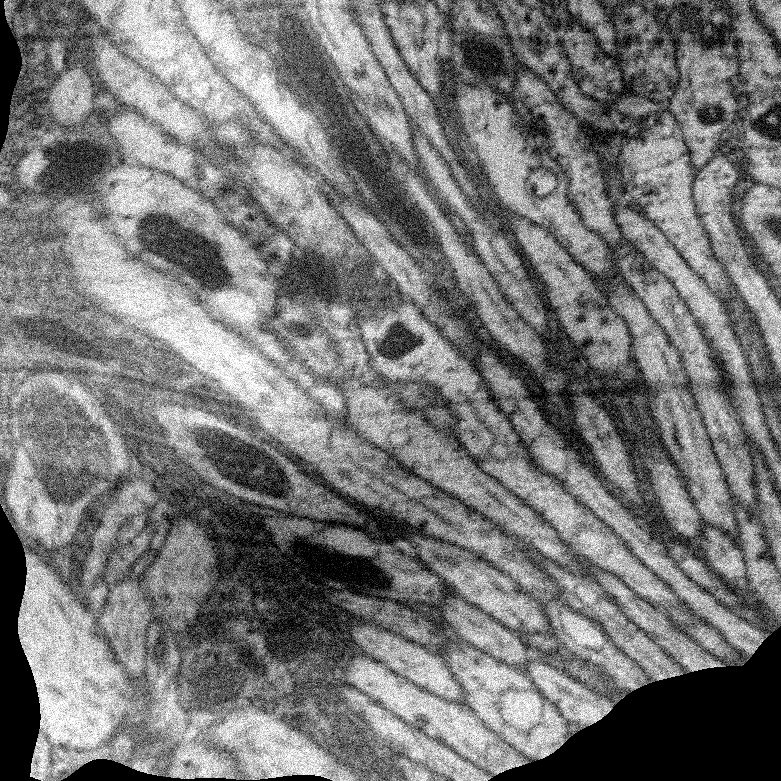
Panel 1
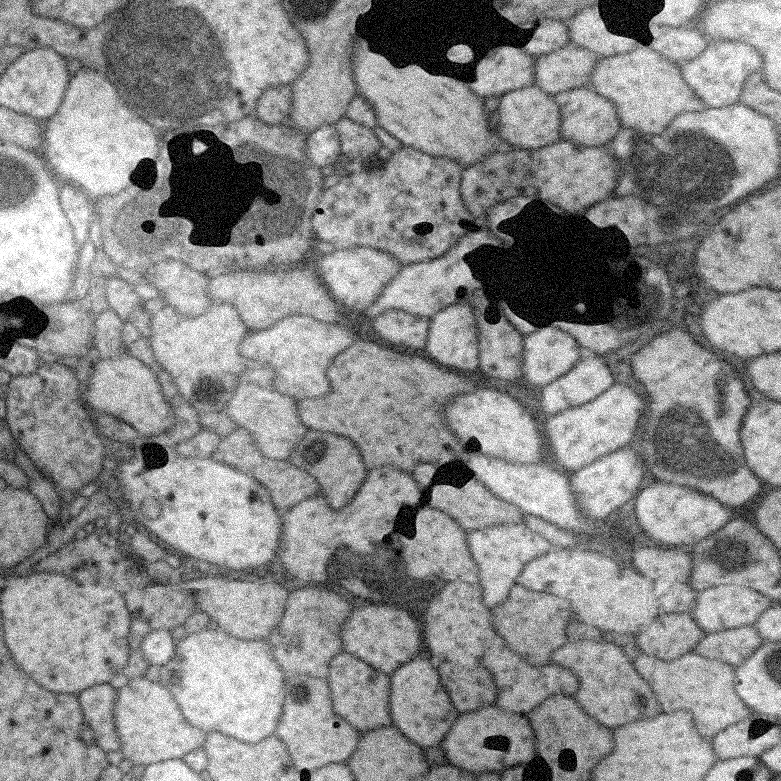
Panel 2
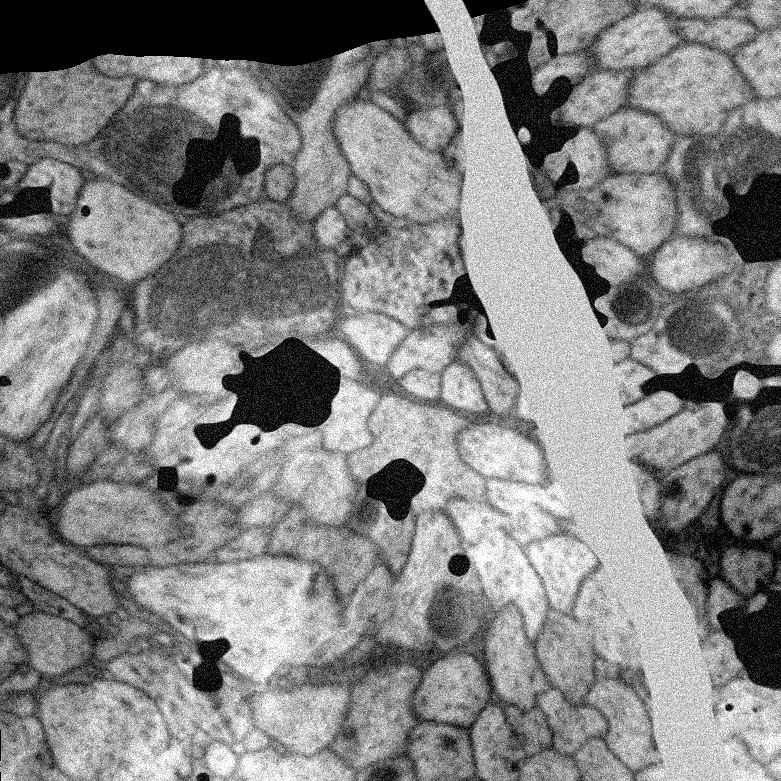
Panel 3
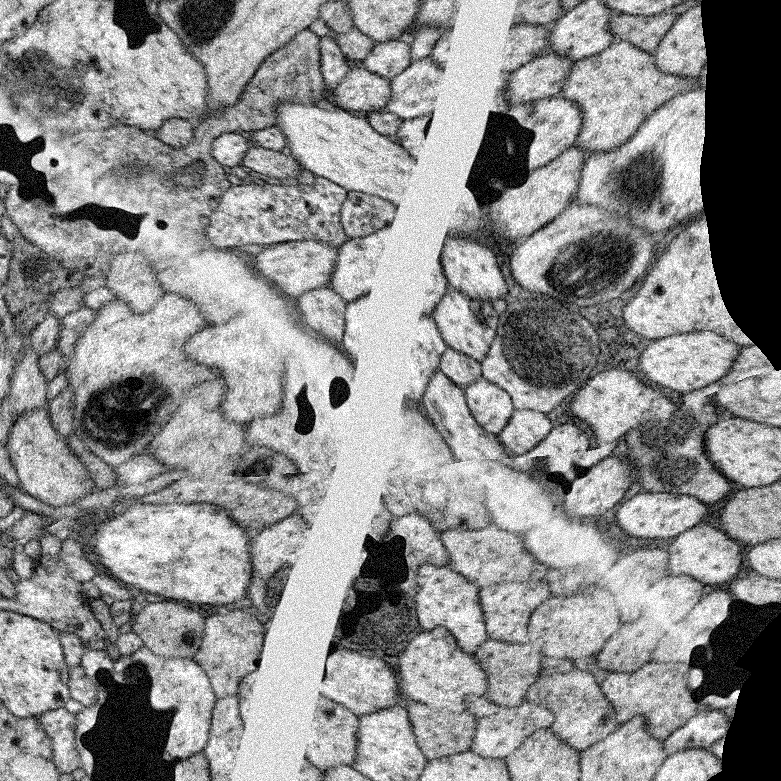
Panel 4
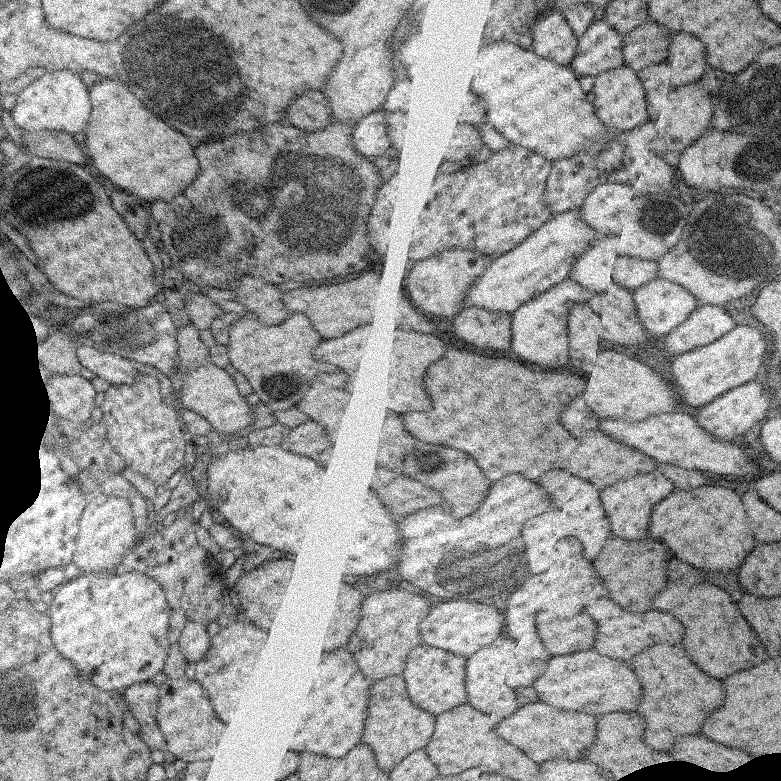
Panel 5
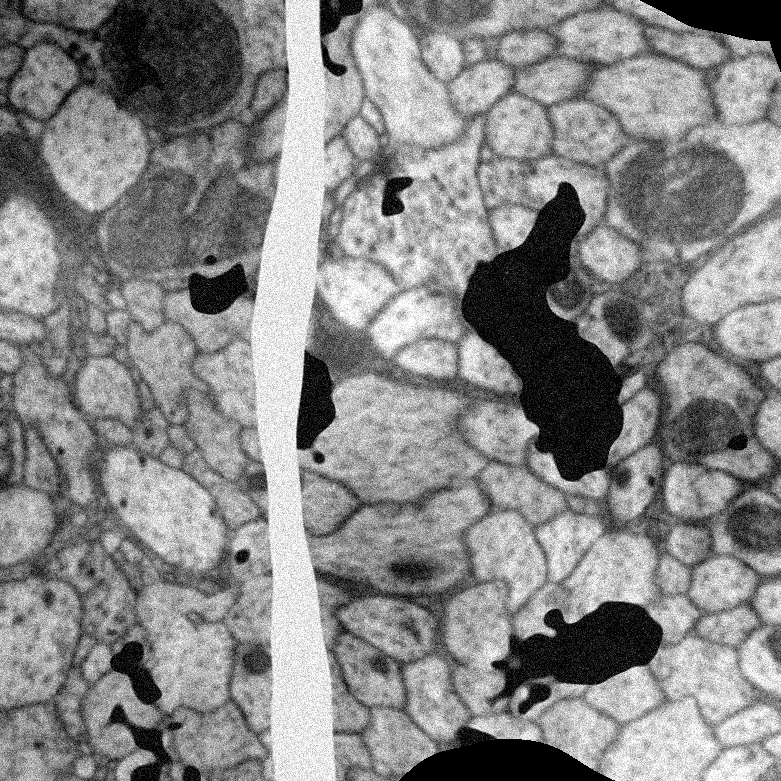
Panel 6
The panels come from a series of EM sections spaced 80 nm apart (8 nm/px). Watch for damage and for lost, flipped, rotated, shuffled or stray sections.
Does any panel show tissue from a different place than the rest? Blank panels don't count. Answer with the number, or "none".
1

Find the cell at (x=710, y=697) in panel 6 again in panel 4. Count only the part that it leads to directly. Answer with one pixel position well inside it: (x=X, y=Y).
(x=662, y=692)

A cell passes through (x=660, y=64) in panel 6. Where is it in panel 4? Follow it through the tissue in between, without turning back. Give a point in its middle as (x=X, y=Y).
(x=622, y=95)

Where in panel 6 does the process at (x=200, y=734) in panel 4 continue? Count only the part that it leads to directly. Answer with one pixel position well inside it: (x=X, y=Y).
(x=181, y=664)

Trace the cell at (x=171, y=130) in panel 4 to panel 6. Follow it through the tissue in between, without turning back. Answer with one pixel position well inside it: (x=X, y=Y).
(x=270, y=89)

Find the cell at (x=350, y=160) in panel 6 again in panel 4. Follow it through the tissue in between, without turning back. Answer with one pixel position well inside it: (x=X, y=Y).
(x=230, y=149)

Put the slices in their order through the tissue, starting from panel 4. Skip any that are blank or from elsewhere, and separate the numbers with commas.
4, 5, 2, 3, 6

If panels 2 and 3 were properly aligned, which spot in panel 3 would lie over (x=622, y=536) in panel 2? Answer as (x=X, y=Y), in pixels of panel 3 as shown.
(x=711, y=534)

